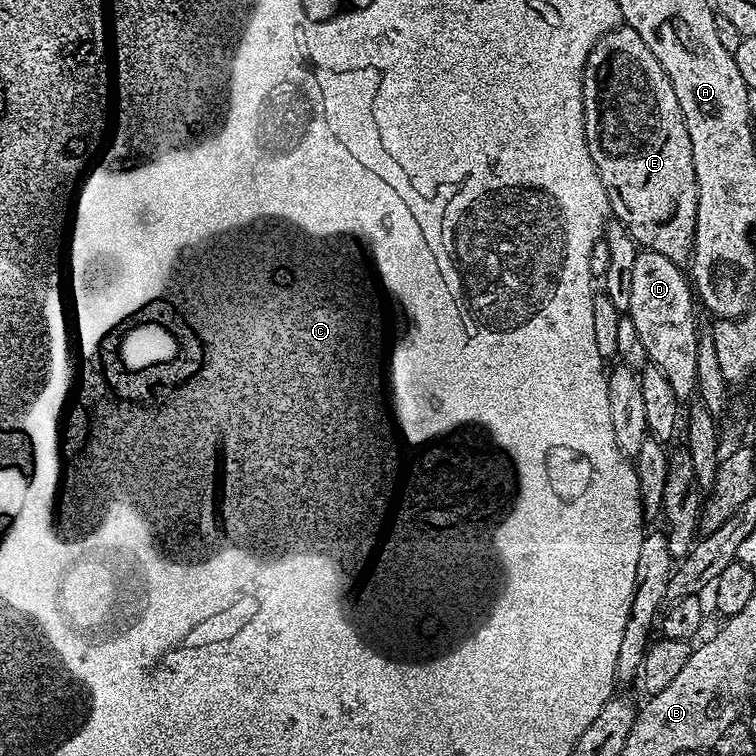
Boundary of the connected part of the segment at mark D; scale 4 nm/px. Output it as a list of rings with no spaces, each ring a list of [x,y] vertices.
[[[637,251],[630,273],[630,302],[626,316],[634,322],[636,339],[640,341],[645,357],[662,370],[677,398],[684,398],[693,395],[696,386],[698,327],[692,317],[694,292],[688,289],[689,277],[680,272],[683,272],[681,265],[670,262],[670,258],[662,254]]]

